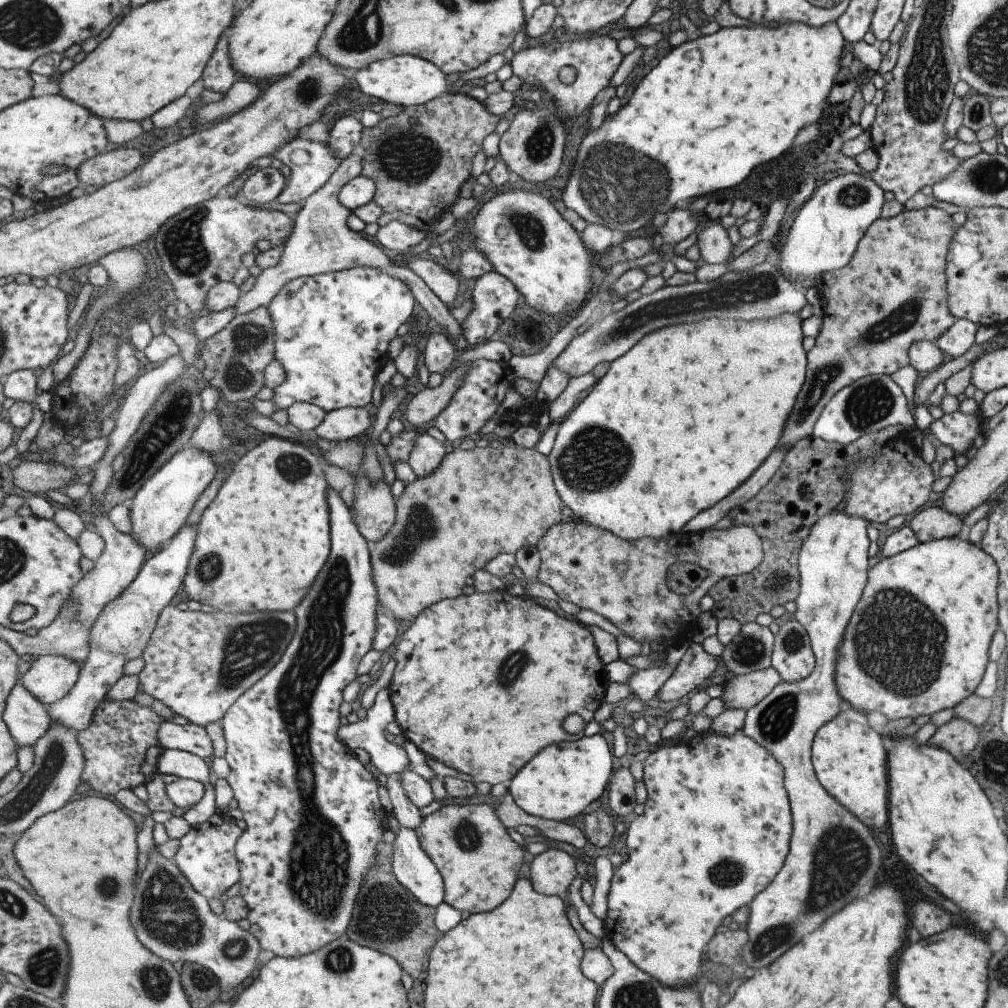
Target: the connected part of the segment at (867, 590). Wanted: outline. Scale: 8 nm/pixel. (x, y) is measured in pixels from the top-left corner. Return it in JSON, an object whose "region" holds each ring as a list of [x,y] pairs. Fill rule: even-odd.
{"region":[[[958,537],[933,539],[884,557],[869,568],[865,586],[847,621],[836,654],[837,694],[858,710],[880,712],[888,720],[953,708],[974,692],[988,663],[988,648],[998,628],[995,561]]]}

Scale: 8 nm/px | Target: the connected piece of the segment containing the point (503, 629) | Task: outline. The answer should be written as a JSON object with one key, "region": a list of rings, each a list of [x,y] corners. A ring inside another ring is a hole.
{"region":[[[475,591],[470,595],[461,595],[457,598],[448,598],[439,602],[436,602],[435,605],[429,606],[428,609],[425,609],[423,613],[417,617],[413,623],[409,626],[409,628],[402,634],[401,640],[397,643],[397,650],[395,652],[395,660],[398,662],[398,666],[396,671],[394,672],[394,677],[392,683],[390,684],[389,690],[392,694],[392,701],[396,708],[396,721],[400,725],[400,728],[403,732],[403,737],[408,739],[410,742],[414,743],[422,752],[429,755],[431,758],[436,759],[439,762],[442,762],[448,767],[451,767],[458,772],[463,772],[465,774],[469,774],[478,782],[488,782],[489,784],[499,784],[499,782],[511,782],[517,774],[521,772],[521,769],[524,768],[528,762],[531,762],[533,758],[537,756],[544,748],[548,746],[559,744],[567,741],[579,740],[585,737],[583,732],[579,734],[569,734],[565,728],[563,728],[563,722],[565,722],[565,718],[569,716],[569,714],[580,714],[586,722],[591,722],[593,720],[593,714],[601,708],[601,704],[605,702],[608,690],[610,687],[610,678],[608,677],[608,672],[606,669],[606,664],[602,661],[602,658],[599,658],[598,646],[596,643],[596,638],[593,636],[593,633],[588,629],[587,625],[581,624],[579,621],[575,619],[569,620],[567,617],[561,616],[557,614],[554,610],[550,608],[544,607],[542,604],[539,604],[535,599],[529,598],[528,596],[519,596],[513,594],[509,594],[509,592],[505,591],[493,591],[490,593],[479,593]]]}

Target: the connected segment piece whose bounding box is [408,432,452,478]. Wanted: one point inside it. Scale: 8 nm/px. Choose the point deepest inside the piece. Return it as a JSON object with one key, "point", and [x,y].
{"point":[426,458]}

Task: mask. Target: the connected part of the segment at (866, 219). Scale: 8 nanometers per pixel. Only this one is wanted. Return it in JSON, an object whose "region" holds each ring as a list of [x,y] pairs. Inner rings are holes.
{"region":[[[839,173],[815,187],[809,199],[798,208],[786,226],[789,231],[785,240],[778,238],[775,242],[779,256],[776,267],[788,279],[811,276],[817,281],[819,274],[845,266],[869,224],[880,218],[883,193],[881,187],[863,173]]]}

